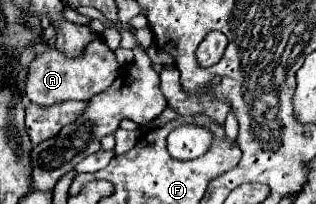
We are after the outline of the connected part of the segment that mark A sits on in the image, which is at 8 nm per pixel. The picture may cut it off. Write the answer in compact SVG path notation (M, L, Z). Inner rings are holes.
M102 40L90 42L84 56L80 56L76 60L68 60L62 52L46 48L30 64L26 96L30 98L30 102L44 106L44 108L66 102L66 100L90 100L92 96L104 92L116 80L118 72L120 72L120 64L118 64L114 52Z

